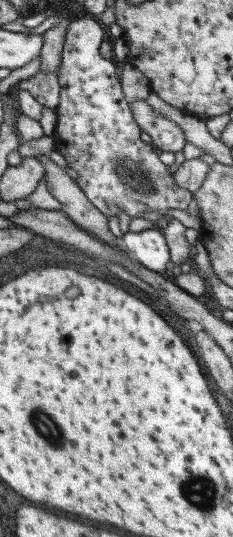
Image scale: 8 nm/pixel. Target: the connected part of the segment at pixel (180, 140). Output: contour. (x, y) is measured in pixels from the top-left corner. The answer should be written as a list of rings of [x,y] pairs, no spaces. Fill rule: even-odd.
[[[145,99],[129,101],[129,105],[139,127],[152,137],[151,144],[154,147],[171,153],[182,151],[187,141],[181,127],[162,115],[156,115]]]

